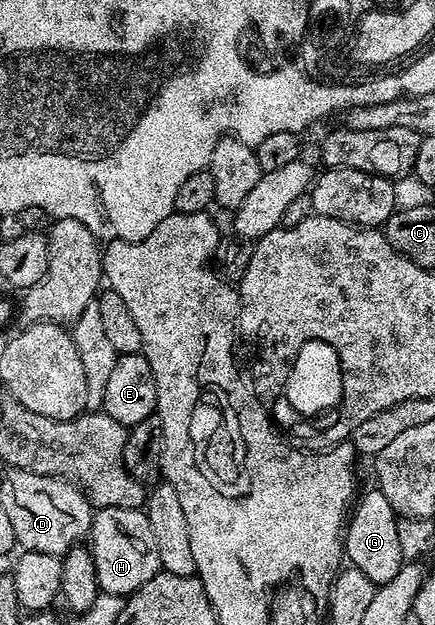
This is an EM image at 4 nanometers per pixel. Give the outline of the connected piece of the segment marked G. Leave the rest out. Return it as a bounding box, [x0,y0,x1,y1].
[342,486,406,586]

